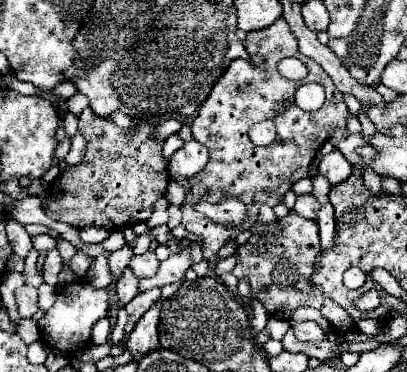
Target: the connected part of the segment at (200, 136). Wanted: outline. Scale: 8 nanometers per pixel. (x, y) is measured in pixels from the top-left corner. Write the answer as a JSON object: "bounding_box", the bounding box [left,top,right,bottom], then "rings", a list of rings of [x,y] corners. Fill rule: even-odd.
{"bounding_box":[181,19,349,261],"rings":[[[277,19],[277,23],[251,31],[245,39],[245,49],[251,55],[249,61],[235,59],[229,65],[229,71],[219,79],[219,83],[209,93],[209,99],[201,105],[199,115],[193,121],[193,137],[209,149],[209,163],[199,175],[189,179],[191,191],[187,191],[185,205],[181,207],[183,219],[181,225],[201,237],[201,249],[207,261],[217,259],[217,251],[231,239],[237,237],[243,229],[250,229],[257,220],[261,205],[277,205],[283,201],[283,195],[293,187],[295,181],[307,177],[309,165],[319,153],[319,147],[327,141],[327,137],[337,127],[345,127],[349,117],[349,109],[343,101],[343,93],[333,87],[333,81],[321,71],[321,67],[299,53],[297,37],[291,33],[285,19]],[[285,57],[301,59],[309,75],[301,81],[289,81],[279,71],[277,65]],[[305,83],[323,83],[327,101],[319,111],[307,113],[295,105],[295,91]],[[279,103],[287,103],[287,107],[279,109]],[[271,119],[277,127],[277,139],[267,147],[255,147],[247,137],[251,125]],[[224,197],[237,197],[247,207],[247,218],[237,228],[226,228],[210,221],[195,209],[201,199],[210,203],[218,203]]]}

